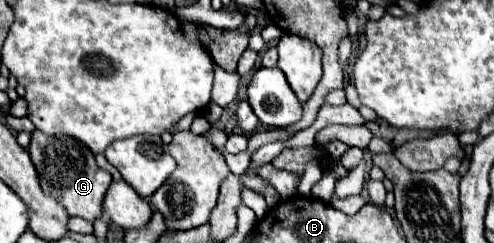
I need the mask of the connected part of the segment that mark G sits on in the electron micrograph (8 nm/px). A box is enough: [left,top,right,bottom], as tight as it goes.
[30,130,112,222]

